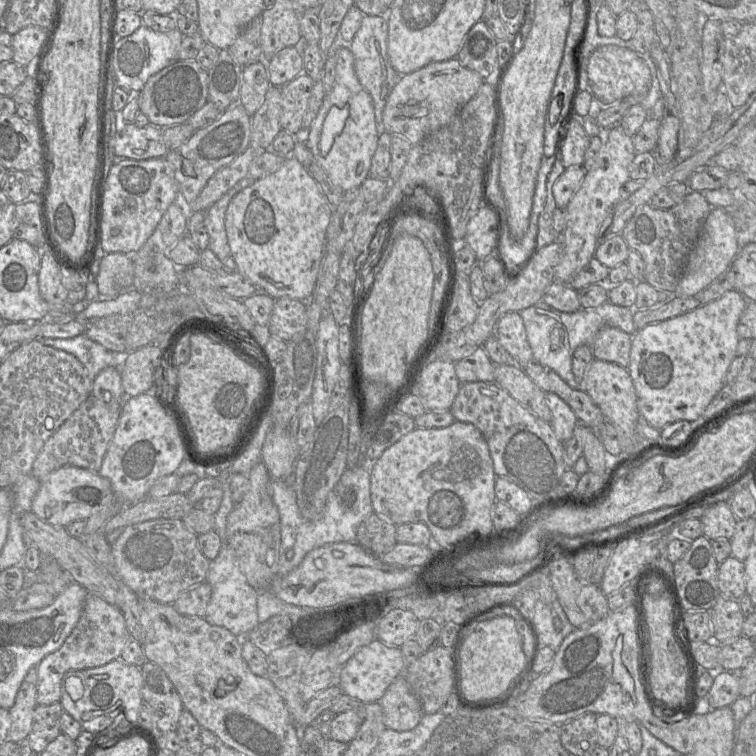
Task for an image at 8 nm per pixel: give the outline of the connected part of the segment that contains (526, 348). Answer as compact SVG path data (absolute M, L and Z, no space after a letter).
M511 311L501 316L496 323L495 336L523 370L527 364L534 361L519 312Z

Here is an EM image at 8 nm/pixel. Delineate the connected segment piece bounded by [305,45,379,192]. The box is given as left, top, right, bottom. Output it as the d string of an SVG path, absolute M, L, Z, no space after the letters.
M342 45L337 48L336 59L334 87L325 96L320 110L309 128L305 144L312 152L318 164L325 170L331 182L346 192L352 188L361 186L364 180L369 177L372 157L378 145L379 135L372 98L357 78L354 68L354 57L348 45Z

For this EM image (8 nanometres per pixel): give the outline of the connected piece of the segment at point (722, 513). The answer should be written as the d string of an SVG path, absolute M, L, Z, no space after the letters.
M724 501L709 506L700 520L703 535L709 540L730 539L735 532L737 522L729 503Z

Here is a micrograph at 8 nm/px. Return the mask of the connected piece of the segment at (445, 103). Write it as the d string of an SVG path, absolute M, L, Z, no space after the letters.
M457 58L433 62L402 75L389 94L382 114L384 130L399 135L412 145L447 125L485 82L477 72L463 66Z

